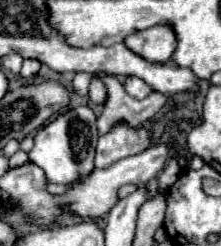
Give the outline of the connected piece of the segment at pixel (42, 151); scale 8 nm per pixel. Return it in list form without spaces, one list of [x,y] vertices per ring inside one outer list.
[[[78,106],[66,110],[48,122],[34,136],[34,146],[28,152],[30,162],[40,166],[50,182],[72,182],[80,176],[88,176],[94,170],[94,150],[98,144],[98,128],[96,116],[90,106]]]

